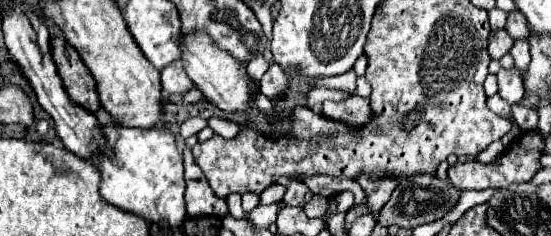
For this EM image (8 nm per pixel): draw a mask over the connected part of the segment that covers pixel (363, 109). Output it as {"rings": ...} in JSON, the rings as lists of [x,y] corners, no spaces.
{"rings":[[[353,95],[345,101],[325,101],[323,113],[327,119],[335,119],[341,123],[347,123],[349,127],[365,127],[371,121],[371,107],[369,99],[363,99],[359,95]]]}

